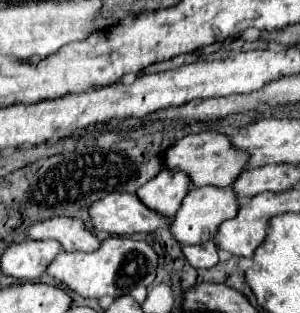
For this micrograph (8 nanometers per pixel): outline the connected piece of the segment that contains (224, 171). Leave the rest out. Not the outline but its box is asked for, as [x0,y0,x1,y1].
[166,132,250,188]

